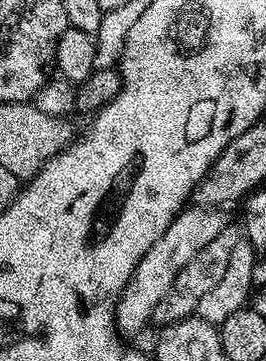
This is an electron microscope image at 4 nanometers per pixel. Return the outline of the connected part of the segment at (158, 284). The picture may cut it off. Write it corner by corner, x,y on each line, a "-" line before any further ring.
183,208
168,227
168,231
164,231
164,235
160,235
160,239
156,239
156,243
152,243
150,250
138,261
136,271
124,287
122,296
118,299
118,307
114,311
119,334
127,338
134,337
146,324
151,324
160,299
172,287
176,275
180,275
180,271
188,267
188,263
192,263
192,259
196,259
196,255
200,255
200,251
204,251
204,247
208,247
212,239
216,239
227,229
228,221
221,208
190,208

